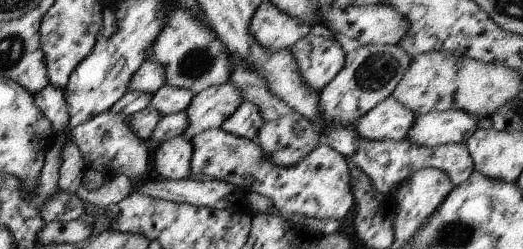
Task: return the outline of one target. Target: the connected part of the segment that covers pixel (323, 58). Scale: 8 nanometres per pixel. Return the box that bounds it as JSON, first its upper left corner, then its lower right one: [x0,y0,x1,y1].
[289,30,344,92]

